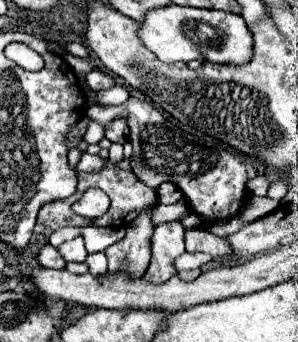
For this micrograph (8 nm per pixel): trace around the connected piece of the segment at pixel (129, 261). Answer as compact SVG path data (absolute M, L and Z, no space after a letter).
M154 203L154 207L150 207L150 211L144 211L138 219L134 219L132 227L126 231L126 237L118 243L114 243L112 247L108 247L104 253L108 257L108 273L120 273L120 271L126 271L132 279L138 279L144 275L148 263L150 263L150 239L152 239L152 223L150 223L150 215L152 211L158 207L158 203Z

